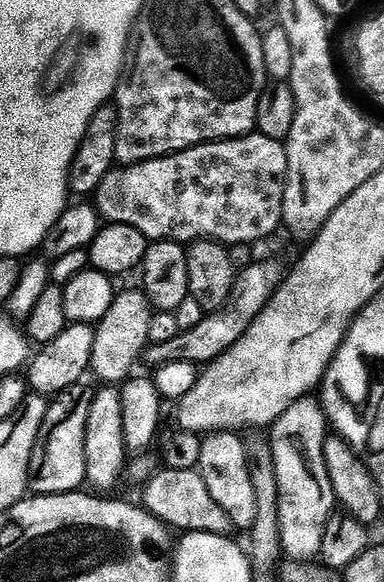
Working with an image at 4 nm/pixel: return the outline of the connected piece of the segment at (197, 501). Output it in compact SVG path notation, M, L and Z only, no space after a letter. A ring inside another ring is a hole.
M189 466L184 468L170 467L155 475L146 486L143 494L144 509L162 520L168 527L174 528L175 526L181 532L209 532L228 536L232 535L233 524L235 528L234 517L228 509L221 507L215 502L215 498L211 497L211 492L207 490L206 483L203 482L200 471L196 469L191 470L191 468Z

